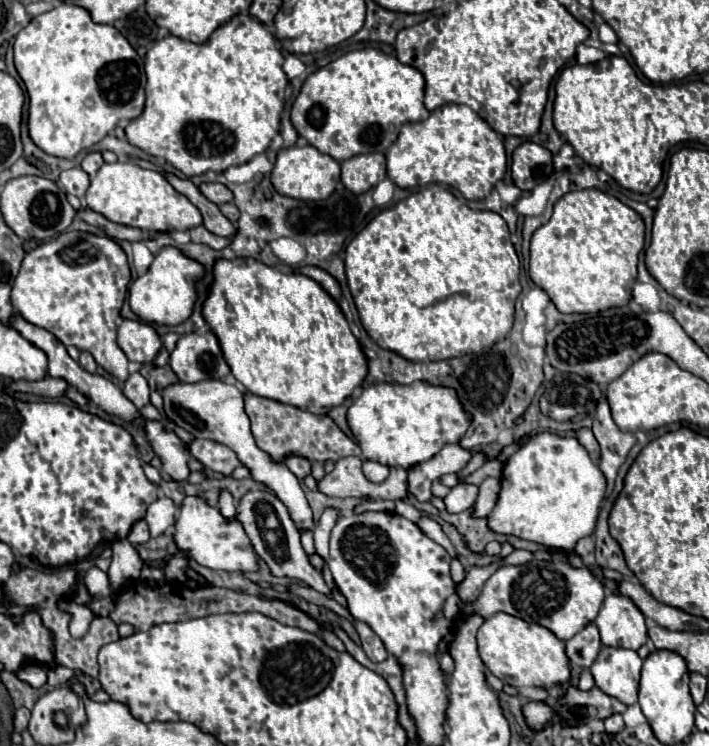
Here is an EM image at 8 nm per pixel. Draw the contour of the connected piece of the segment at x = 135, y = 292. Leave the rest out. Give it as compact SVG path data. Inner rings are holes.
M162 247L162 251L154 257L148 273L138 277L130 285L130 297L128 297L130 307L140 319L148 323L180 325L192 315L194 303L196 303L194 285L198 279L204 279L204 277L206 277L204 265L186 257L178 247Z

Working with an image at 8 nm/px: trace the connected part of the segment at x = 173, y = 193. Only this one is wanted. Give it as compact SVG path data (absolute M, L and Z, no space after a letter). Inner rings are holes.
M104 163L92 177L86 191L86 203L114 223L138 227L142 231L188 231L202 223L200 211L180 195L158 171L142 169L136 163Z

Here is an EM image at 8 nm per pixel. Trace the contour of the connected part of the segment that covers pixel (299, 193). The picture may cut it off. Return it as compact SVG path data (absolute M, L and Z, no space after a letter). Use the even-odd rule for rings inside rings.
M310 144L292 145L278 151L278 159L272 171L272 185L280 195L304 201L328 199L334 193L338 181L340 181L340 163L330 155L320 153L316 147Z

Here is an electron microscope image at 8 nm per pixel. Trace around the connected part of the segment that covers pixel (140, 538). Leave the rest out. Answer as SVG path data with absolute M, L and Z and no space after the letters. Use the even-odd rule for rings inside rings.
M140 519L138 523L134 523L134 527L132 527L130 535L128 535L128 541L130 543L146 543L148 539L150 539L150 531L146 527L146 521Z

